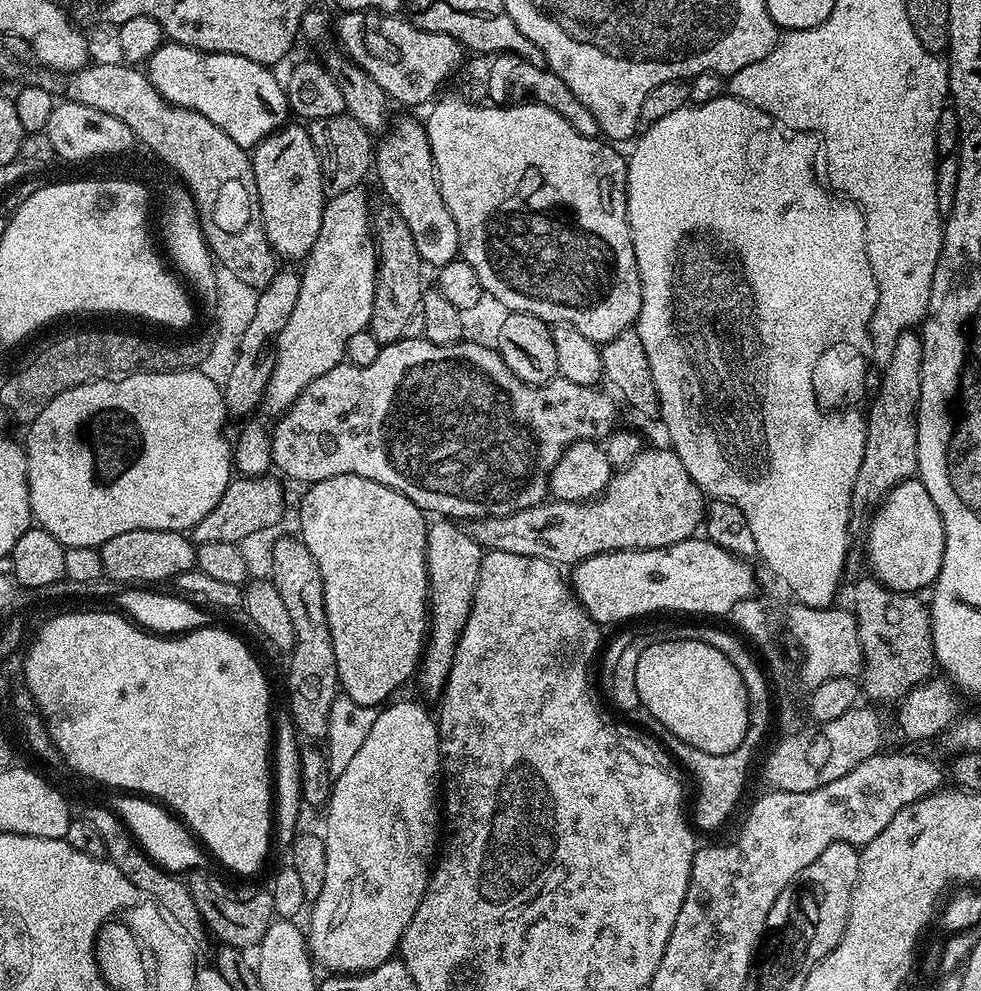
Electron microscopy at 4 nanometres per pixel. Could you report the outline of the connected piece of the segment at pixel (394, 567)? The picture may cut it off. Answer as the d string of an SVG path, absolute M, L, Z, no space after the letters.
M335 476L311 485L305 492L300 504L300 528L304 544L314 554L322 574L340 688L358 706L376 708L391 701L392 691L415 677L426 647L430 627L426 558L429 521L413 500L398 490L370 482L370 478Z

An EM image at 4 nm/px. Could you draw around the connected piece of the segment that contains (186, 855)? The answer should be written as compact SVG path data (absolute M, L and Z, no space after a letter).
M124 794L121 797L121 800L114 804L116 815L123 820L144 853L156 864L167 868L173 874L184 874L201 867L200 863L205 856L201 845L194 839L193 833L165 805L140 794Z

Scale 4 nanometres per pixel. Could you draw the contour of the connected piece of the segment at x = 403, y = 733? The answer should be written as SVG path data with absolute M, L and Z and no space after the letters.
M397 702L389 703L377 711L374 726L370 726L370 734L366 734L366 742L362 742L358 754L354 754L354 758L350 758L350 766L346 766L346 770L342 770L342 774L335 777L332 785L332 796L326 805L328 817L325 818L324 829L322 829L324 845L326 846L326 878L322 882L322 890L310 904L312 917L308 920L308 928L306 924L306 939L308 951L313 961L321 969L323 969L322 967L329 968L327 971L332 974L369 972L397 955L402 934L406 930L406 926L410 926L410 918L414 918L414 910L418 910L424 892L428 888L430 869L433 867L434 857L438 852L438 837L442 832L442 808L438 803L438 789L442 784L438 724L433 713L431 716L420 705L414 702Z

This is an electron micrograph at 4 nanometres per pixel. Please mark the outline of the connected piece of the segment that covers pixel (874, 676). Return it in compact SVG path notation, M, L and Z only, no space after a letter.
M875 578L867 579L858 581L852 588L864 655L862 692L877 700L872 701L877 705L895 705L933 675L936 655L932 645L932 617L929 605L925 601L923 604L919 595L895 592Z

